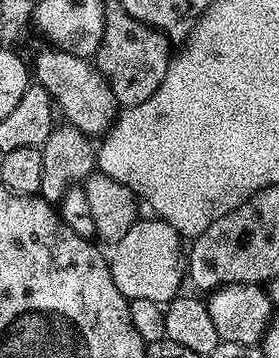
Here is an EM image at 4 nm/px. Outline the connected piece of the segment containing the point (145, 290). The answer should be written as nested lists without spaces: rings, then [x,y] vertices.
[[[139,219],[134,222],[132,227],[128,227],[128,235],[124,235],[124,239],[113,242],[112,249],[114,254],[109,254],[108,260],[110,270],[112,271],[112,279],[116,283],[116,287],[130,301],[136,299],[152,299],[156,303],[165,306],[167,303],[179,296],[178,289],[184,285],[184,245],[180,240],[180,234],[176,227],[161,219],[153,219],[154,221],[145,221]]]

